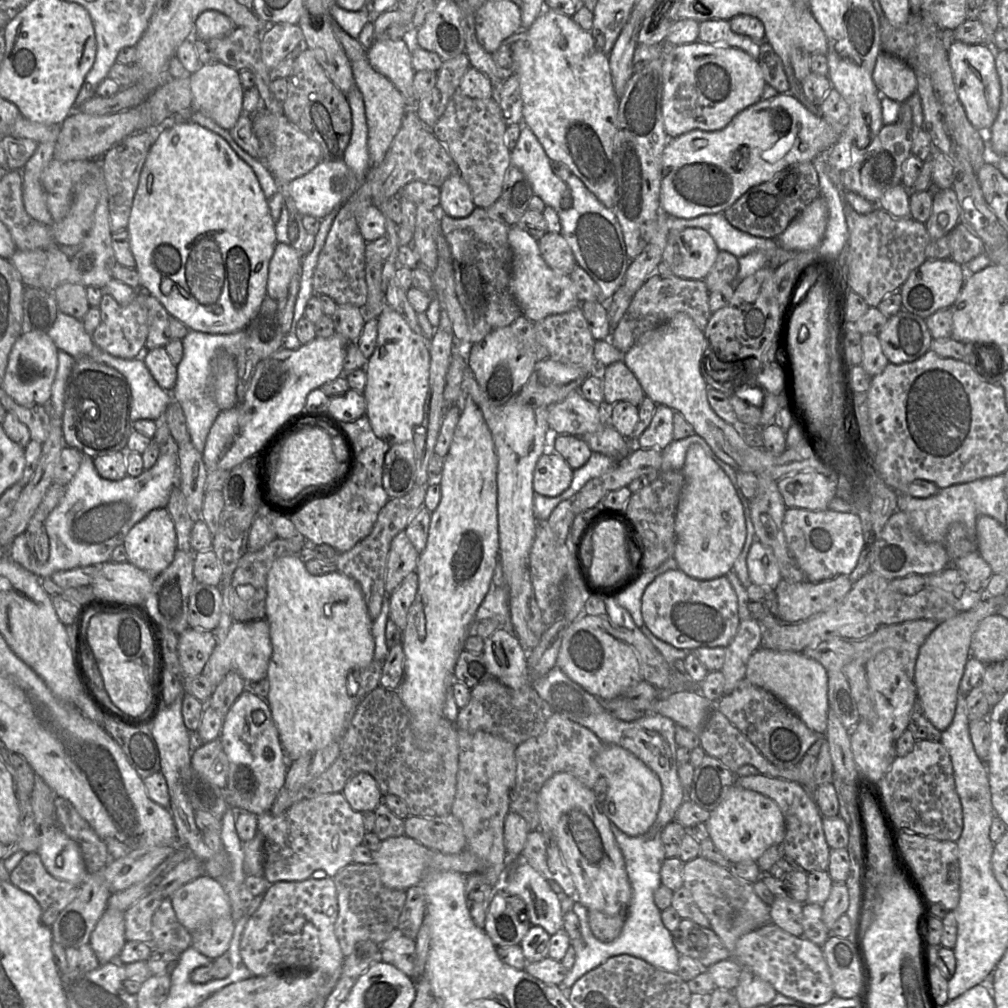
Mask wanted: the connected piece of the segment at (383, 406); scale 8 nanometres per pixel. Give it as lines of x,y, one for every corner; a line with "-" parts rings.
388,305
377,320
376,347
365,366
367,383
363,395
366,415
377,437
389,445
401,444
413,441
415,429
424,418
429,390
431,339
416,334
405,319

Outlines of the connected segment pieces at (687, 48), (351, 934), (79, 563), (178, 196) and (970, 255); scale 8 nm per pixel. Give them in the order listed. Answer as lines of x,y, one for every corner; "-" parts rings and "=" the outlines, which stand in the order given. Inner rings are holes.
699,41
666,47
663,55
662,116
668,139
692,130
725,128
741,111
762,100
766,81
758,60
728,45
=
374,862
350,863
337,872
333,881
338,901
338,916
334,932
344,957
352,952
359,941
371,940
380,945
397,928
406,899
406,891
385,887
381,882
380,870
=
170,441
170,445
161,448
162,453
152,468
139,476
126,475
117,481
102,478
93,458
83,455
78,471
66,485
62,500
44,523
49,538
46,563
36,562
27,546
25,533
14,539
6,555
40,579
50,578
57,571
100,566
111,561
114,548
123,544
131,528
153,509
166,508
172,489
179,485
177,443
=
172,120
156,131
153,142
134,196
127,230
130,235
130,248
136,260
140,288
159,300
165,309
189,330
211,334
230,334
247,326
260,311
267,296
269,263
276,247
276,223
273,221
268,201
259,180
252,169
220,135
190,120
=
959,222
948,235
951,259
960,265
966,265
985,252
984,242
962,222

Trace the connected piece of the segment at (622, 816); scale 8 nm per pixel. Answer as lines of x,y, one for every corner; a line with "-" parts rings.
605,745
594,758
594,766
608,783
608,792
602,812
611,823
630,837
645,834
654,824
662,799
662,786
658,776
630,751

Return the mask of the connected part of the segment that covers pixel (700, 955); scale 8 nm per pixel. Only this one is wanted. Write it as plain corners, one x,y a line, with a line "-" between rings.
680,920
678,927
671,932
671,936
678,953
693,958
704,969
731,958
731,953
712,929
692,920

